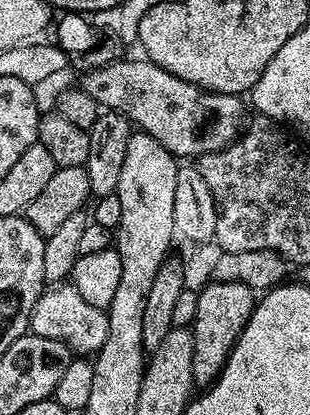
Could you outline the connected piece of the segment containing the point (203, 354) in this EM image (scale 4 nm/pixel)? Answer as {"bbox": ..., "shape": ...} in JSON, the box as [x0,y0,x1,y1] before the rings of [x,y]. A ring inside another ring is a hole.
{"bbox":[192,281,255,388],"shape":[[[210,281],[209,286],[200,287],[197,299],[199,308],[195,308],[195,320],[192,324],[193,343],[193,384],[197,388],[208,388],[217,381],[223,372],[247,320],[253,315],[255,292],[247,284],[227,284]]]}

